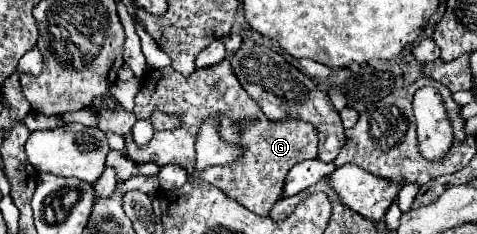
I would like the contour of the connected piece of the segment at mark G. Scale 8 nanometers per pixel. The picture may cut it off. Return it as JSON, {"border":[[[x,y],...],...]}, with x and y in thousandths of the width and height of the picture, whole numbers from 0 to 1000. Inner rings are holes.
{"border":[[[470,252],[444,286],[411,295],[403,321],[386,329],[382,312],[365,303],[361,286],[319,295],[308,308],[294,389],[281,423],[279,483],[285,509],[310,513],[319,483],[340,474],[352,491],[373,491],[382,534],[361,560],[325,560],[319,603],[306,620],[285,620],[277,603],[275,568],[260,577],[264,607],[264,662],[281,697],[319,688],[327,705],[373,697],[394,739],[407,722],[407,594],[419,551],[419,526],[449,474],[470,474],[470,585],[474,603],[491,603],[512,620],[520,645],[512,671],[486,705],[440,714],[428,739],[428,765],[465,808],[474,833],[491,842],[516,893],[532,902],[545,927],[558,927],[579,859],[591,850],[600,739],[642,679],[667,671],[667,577],[662,551],[625,509],[570,526],[558,517],[558,491],[541,457],[541,440],[512,389],[503,346],[495,338],[482,261]],[[470,731],[470,739],[465,739]]]}

